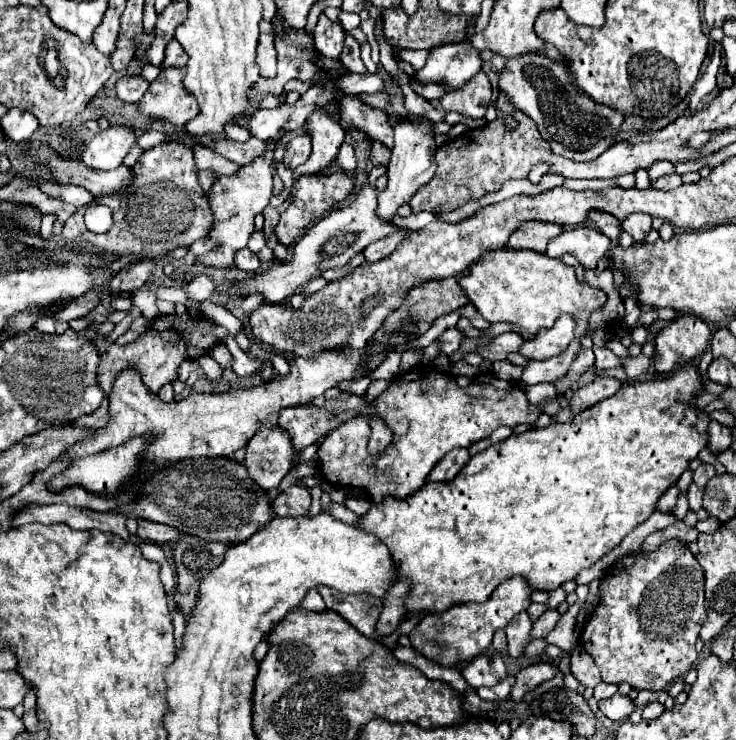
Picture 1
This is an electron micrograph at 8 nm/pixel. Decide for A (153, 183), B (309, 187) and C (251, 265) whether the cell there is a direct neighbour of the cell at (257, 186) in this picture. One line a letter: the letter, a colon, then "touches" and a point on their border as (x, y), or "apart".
A: touches (211, 213)
B: apart
C: touches (235, 254)

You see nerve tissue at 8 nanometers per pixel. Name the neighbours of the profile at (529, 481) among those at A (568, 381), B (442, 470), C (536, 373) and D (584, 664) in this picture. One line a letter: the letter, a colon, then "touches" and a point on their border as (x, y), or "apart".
A: apart
B: touches (454, 477)
C: apart
D: apart

